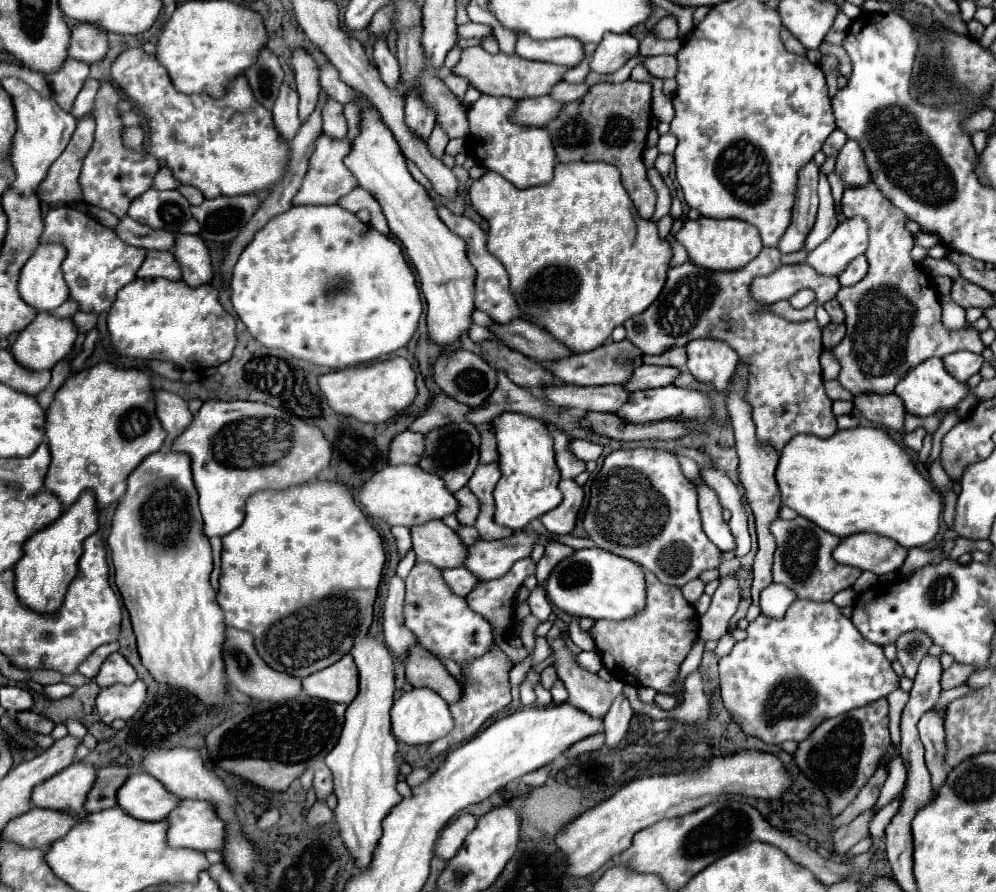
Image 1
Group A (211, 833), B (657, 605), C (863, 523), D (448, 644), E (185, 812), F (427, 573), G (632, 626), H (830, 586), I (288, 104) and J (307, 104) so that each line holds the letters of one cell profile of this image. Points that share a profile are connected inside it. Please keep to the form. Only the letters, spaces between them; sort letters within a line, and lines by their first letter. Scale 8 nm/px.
A E
B G
C
D F
H
I
J

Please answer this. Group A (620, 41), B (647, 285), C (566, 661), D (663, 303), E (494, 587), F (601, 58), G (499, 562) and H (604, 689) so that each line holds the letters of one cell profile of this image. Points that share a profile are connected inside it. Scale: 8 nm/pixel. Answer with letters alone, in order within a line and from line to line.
A F
B
C H
D
E
G

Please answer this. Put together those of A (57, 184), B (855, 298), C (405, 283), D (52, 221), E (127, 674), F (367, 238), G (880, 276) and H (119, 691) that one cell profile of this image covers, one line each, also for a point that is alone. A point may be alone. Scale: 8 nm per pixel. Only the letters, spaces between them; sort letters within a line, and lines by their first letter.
A
B G
C F
D
E
H

